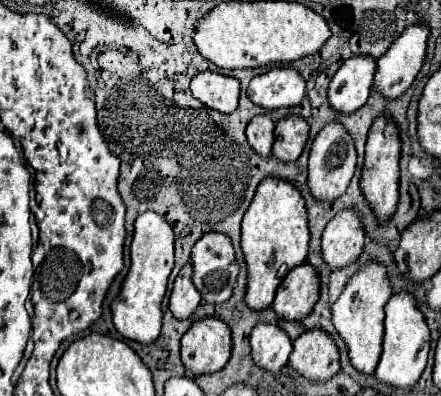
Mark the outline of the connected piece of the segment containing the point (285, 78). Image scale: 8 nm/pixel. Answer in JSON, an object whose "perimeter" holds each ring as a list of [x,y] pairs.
{"perimeter":[[[274,67],[250,81],[248,97],[264,109],[294,107],[302,101],[304,89],[304,77],[294,67]]]}

